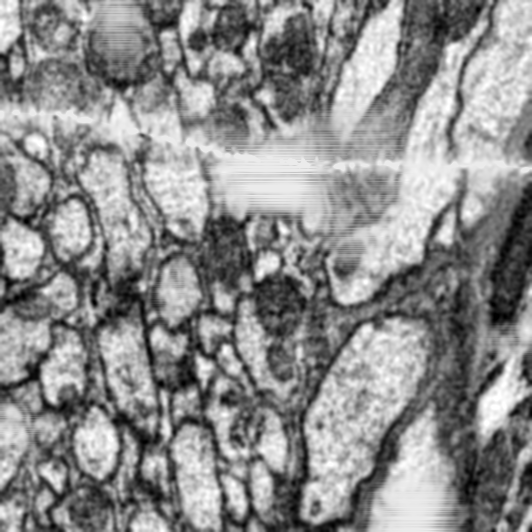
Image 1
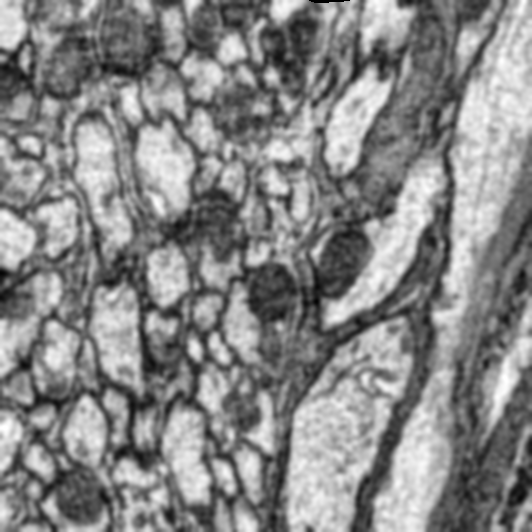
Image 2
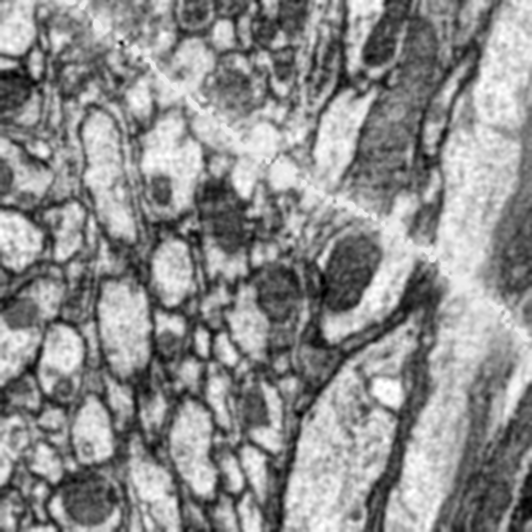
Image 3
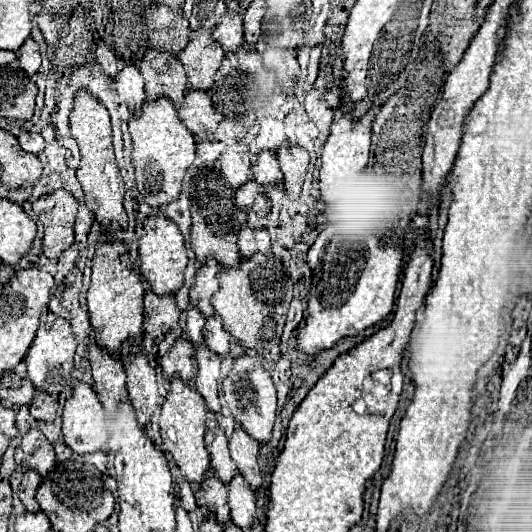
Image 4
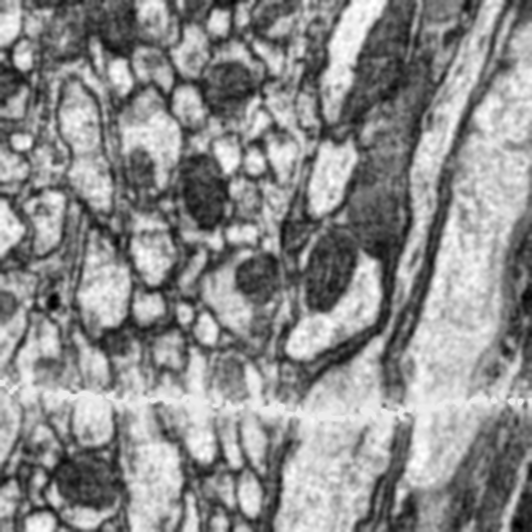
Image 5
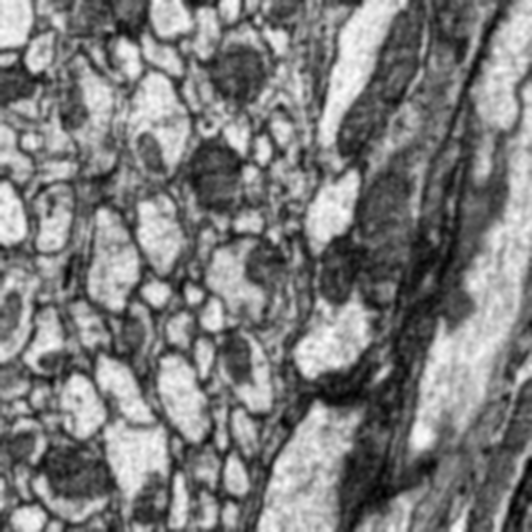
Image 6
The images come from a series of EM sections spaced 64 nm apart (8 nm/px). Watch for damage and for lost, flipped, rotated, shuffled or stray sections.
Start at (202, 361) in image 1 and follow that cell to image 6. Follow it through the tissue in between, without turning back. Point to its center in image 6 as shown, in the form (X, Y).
(194, 295)

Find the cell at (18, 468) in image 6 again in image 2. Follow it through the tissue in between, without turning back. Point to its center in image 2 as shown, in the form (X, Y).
(35, 490)

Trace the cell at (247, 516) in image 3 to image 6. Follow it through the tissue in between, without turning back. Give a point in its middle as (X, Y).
(236, 483)

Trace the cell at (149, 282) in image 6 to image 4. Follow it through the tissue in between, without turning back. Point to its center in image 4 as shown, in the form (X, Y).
(160, 314)

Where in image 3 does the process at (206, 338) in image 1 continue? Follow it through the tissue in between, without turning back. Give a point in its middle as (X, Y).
(211, 306)

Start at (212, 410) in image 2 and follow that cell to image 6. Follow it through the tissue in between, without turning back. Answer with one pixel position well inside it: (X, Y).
(204, 350)

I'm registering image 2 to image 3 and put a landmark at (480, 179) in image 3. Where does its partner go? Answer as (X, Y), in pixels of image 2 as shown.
(488, 185)

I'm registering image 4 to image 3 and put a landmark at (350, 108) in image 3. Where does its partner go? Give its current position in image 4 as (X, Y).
(358, 114)

